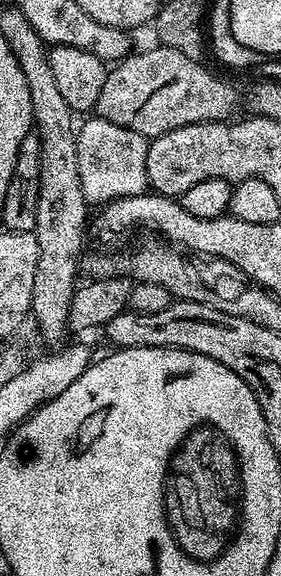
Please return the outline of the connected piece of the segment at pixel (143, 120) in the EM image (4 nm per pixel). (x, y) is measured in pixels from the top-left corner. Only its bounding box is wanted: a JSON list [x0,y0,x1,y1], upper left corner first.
[94,47,240,138]

